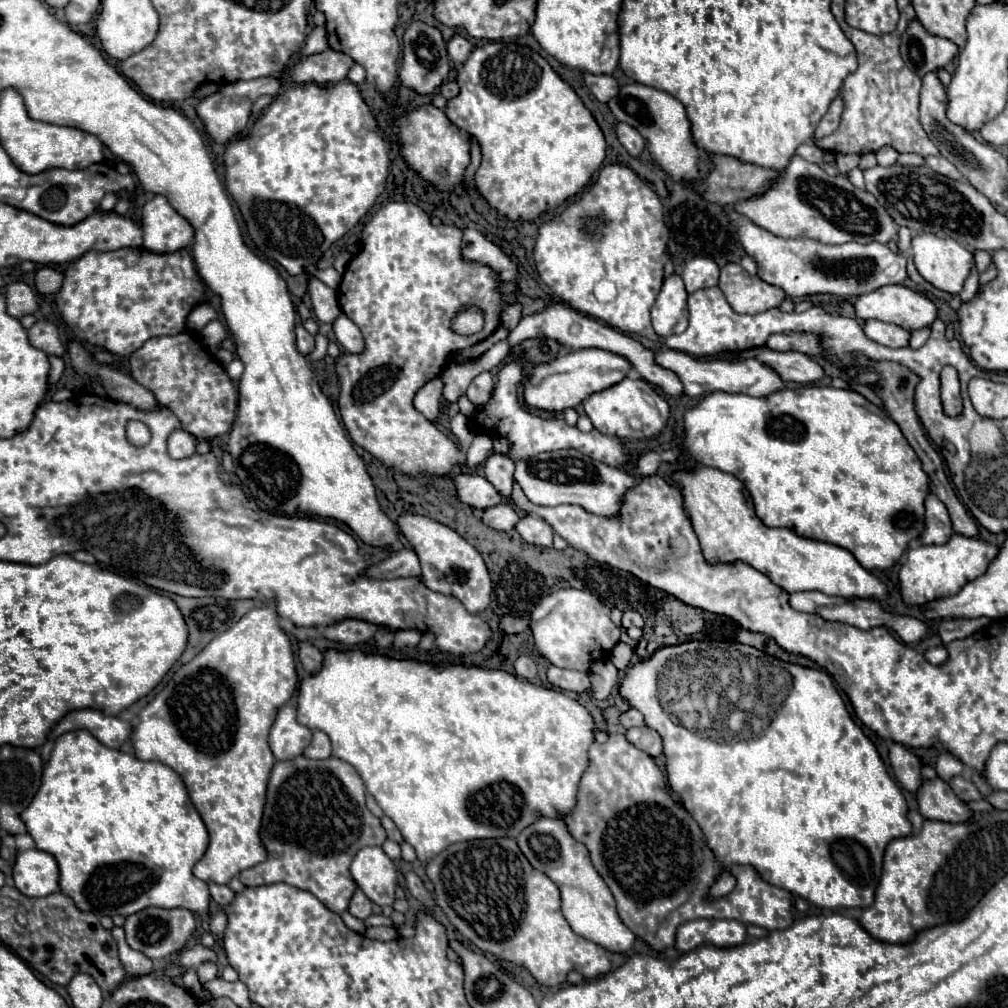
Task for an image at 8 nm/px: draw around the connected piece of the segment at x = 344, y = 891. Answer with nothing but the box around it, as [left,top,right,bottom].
[240,755,386,913]

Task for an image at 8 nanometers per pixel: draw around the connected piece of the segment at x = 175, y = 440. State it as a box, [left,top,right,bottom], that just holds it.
[168,429,196,459]

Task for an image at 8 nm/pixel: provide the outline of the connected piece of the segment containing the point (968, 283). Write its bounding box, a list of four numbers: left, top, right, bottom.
[960,267,978,301]

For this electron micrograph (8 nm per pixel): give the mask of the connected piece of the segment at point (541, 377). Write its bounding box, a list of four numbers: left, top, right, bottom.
[524,349,632,413]

